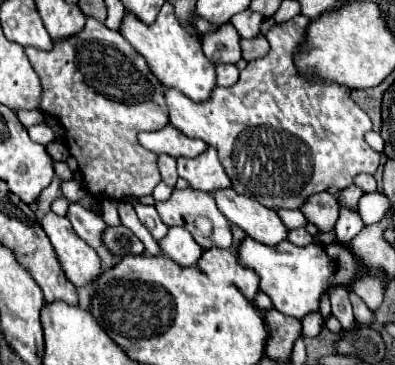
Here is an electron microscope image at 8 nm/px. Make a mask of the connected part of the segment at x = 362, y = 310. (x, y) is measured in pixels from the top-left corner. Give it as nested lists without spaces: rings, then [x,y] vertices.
[[[350,294],[350,302],[354,306],[354,318],[356,318],[356,322],[360,322],[360,324],[372,324],[374,314],[368,310],[368,306],[364,304],[364,300],[360,296],[356,296],[356,294]]]

